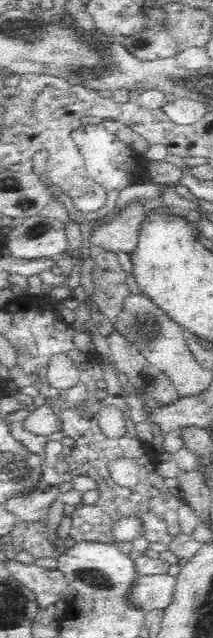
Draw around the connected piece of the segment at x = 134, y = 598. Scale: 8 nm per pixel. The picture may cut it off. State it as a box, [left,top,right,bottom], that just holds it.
[128,573,176,611]

